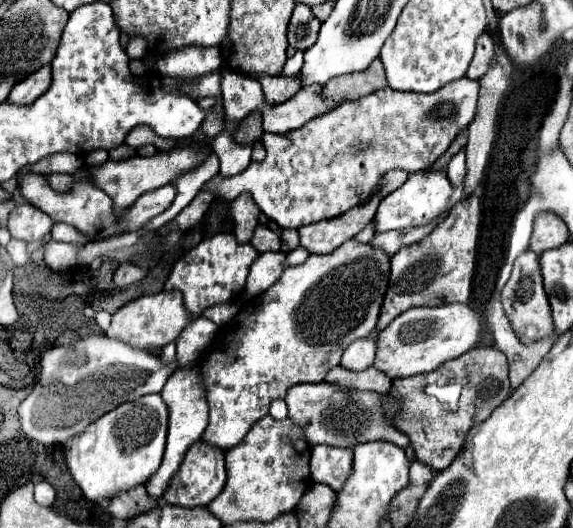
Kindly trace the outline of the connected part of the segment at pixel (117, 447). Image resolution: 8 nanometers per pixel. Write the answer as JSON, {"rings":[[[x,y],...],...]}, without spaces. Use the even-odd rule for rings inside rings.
{"rings":[[[159,393],[143,395],[131,403],[105,413],[93,421],[81,435],[65,443],[65,461],[89,501],[101,503],[119,491],[143,485],[161,465],[167,437],[169,411]]]}

